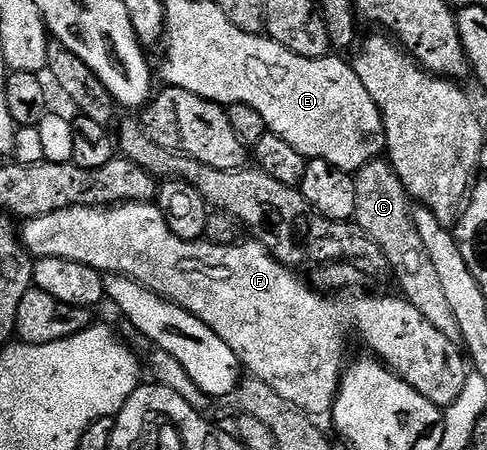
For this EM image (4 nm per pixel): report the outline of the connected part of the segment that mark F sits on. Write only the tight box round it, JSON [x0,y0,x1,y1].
[19,202,467,417]

